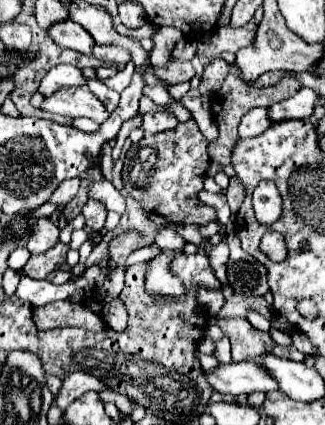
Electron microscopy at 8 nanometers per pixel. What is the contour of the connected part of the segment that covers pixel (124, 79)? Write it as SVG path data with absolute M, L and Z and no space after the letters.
M128 62L128 64L124 66L124 70L120 70L118 74L114 74L112 78L108 78L108 80L102 82L106 84L108 88L116 90L116 92L124 92L124 90L130 86L132 74L134 74L134 64L132 64L132 62Z

